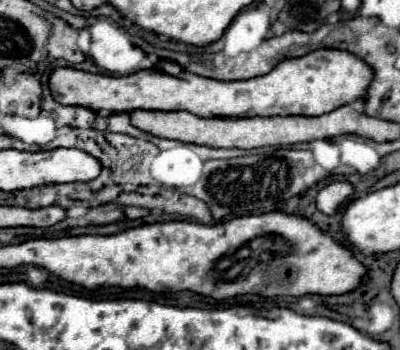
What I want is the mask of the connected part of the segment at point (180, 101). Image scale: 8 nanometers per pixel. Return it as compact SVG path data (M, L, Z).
M316 49L306 57L286 59L270 73L248 81L216 81L194 73L182 73L188 79L172 77L160 71L138 71L132 75L96 75L70 67L54 69L50 89L62 105L82 105L94 111L108 109L130 113L134 109L152 111L190 111L198 117L270 117L270 115L324 115L336 107L362 99L374 77L374 71L354 53L340 49Z

